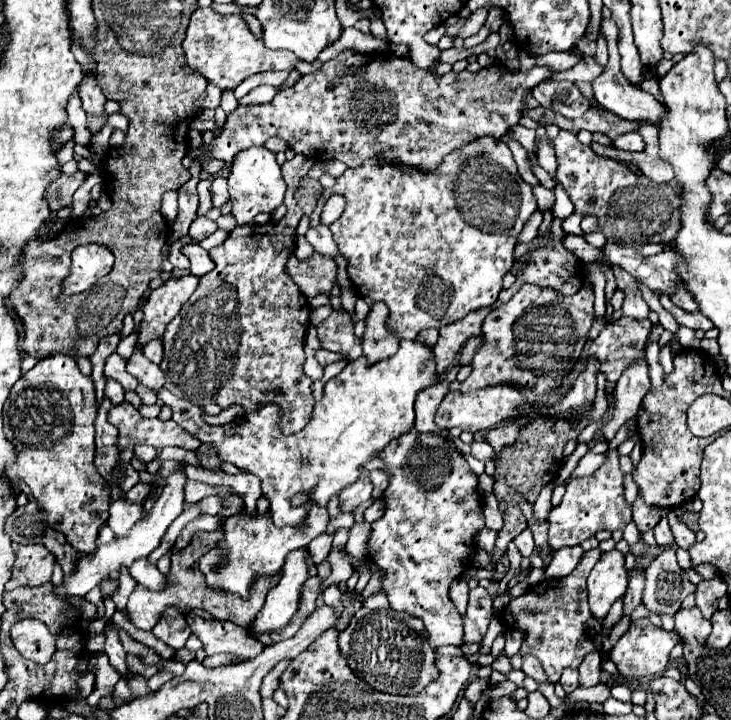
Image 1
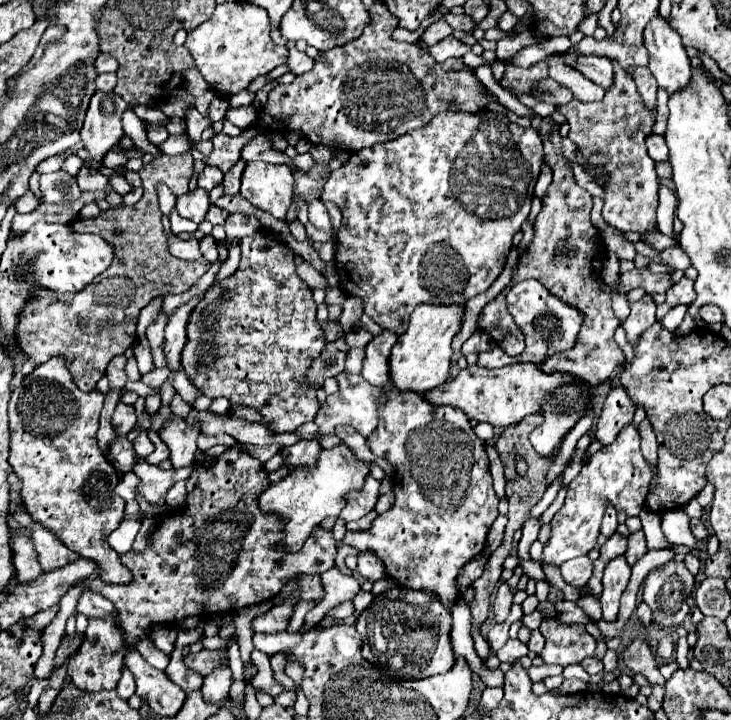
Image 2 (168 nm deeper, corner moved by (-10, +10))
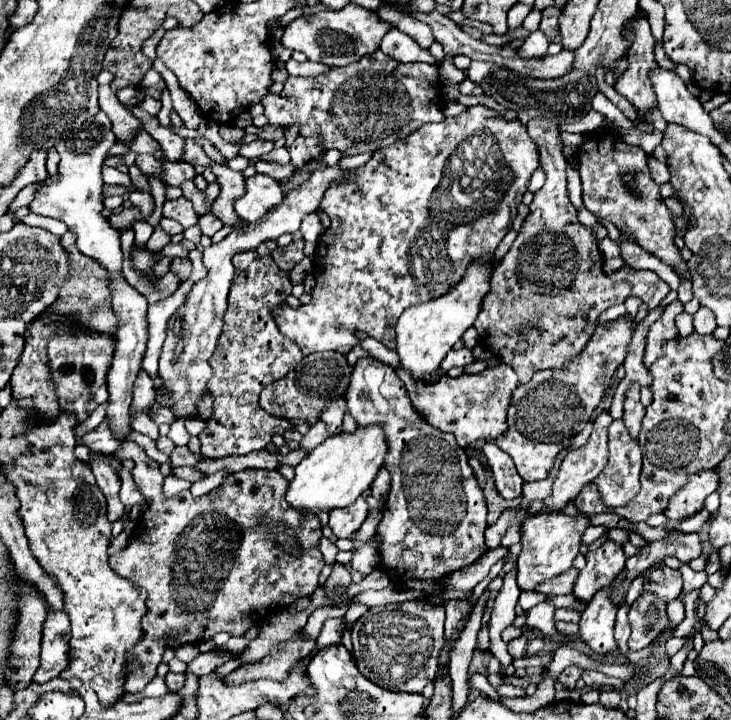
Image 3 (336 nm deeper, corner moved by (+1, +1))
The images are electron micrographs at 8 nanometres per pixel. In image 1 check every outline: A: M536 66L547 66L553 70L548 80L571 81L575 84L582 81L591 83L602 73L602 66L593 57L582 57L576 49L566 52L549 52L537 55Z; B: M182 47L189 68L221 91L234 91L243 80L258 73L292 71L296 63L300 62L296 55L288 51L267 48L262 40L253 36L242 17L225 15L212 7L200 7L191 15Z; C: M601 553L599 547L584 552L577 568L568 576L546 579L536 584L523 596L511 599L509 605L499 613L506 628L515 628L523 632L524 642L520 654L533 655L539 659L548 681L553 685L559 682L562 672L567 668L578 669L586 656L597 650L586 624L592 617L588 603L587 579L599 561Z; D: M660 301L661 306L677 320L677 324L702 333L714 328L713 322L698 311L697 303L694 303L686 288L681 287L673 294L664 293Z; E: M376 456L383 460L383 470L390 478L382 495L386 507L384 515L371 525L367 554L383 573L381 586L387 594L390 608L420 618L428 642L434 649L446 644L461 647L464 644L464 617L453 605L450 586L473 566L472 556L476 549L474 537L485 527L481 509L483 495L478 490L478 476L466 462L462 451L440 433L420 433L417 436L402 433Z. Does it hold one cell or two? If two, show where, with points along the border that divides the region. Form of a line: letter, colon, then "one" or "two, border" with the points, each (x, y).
A: two, border (582, 58), (571, 67), (553, 71)
B: one
C: one
D: two, border (668, 295), (678, 307), (689, 312), (697, 311)
E: one

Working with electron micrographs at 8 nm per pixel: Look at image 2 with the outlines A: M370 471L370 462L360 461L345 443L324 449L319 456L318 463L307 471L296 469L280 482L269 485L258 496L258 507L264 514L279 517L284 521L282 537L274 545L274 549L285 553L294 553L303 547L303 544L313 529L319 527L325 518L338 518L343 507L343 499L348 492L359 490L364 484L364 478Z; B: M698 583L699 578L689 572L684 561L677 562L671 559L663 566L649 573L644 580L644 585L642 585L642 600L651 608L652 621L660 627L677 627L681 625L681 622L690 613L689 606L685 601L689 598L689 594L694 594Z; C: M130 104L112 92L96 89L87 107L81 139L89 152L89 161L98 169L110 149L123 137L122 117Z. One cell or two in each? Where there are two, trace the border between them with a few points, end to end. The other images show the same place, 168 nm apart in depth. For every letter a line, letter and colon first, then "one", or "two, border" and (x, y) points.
A: one
B: one
C: one

